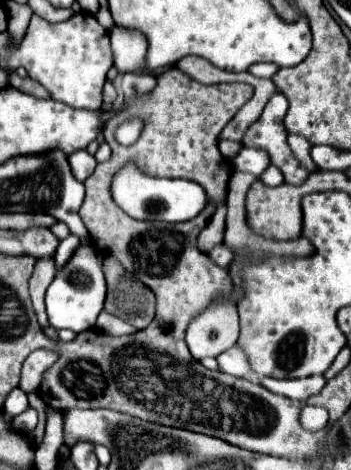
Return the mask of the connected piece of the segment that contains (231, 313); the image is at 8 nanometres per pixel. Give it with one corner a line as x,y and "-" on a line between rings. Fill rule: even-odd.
230,301
214,303
198,315
186,333
186,343
194,359
216,357
236,345
238,339
238,313

